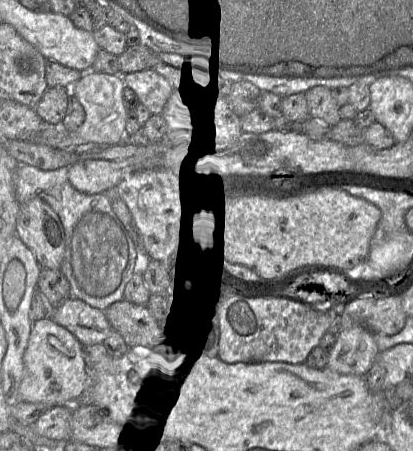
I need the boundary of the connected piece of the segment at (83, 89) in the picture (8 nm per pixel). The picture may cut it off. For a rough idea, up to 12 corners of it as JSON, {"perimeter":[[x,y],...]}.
{"perimeter":[[93,69],[70,89],[84,143],[126,141],[122,75]]}

